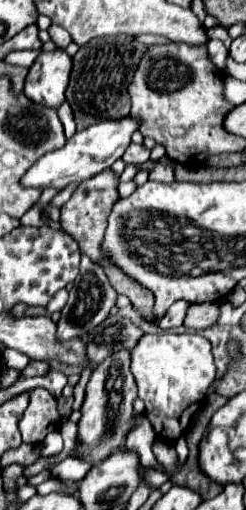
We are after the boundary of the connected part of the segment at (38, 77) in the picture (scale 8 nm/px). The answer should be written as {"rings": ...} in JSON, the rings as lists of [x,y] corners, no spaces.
{"rings":[[[64,50],[40,52],[38,62],[34,62],[34,66],[30,68],[30,72],[26,76],[26,84],[24,84],[26,98],[32,100],[34,104],[42,104],[44,108],[60,108],[66,102],[64,92],[68,88],[70,70],[72,70],[72,58]]]}

